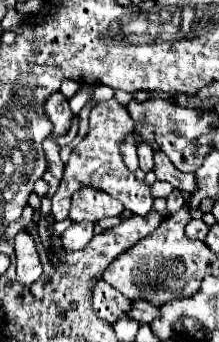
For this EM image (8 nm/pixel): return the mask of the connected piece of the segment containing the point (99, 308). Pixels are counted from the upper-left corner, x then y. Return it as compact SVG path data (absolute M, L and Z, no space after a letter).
M106 281L96 283L92 301L96 315L108 323L116 323L132 307L132 301L128 301L122 293L116 293L116 289L112 289Z

